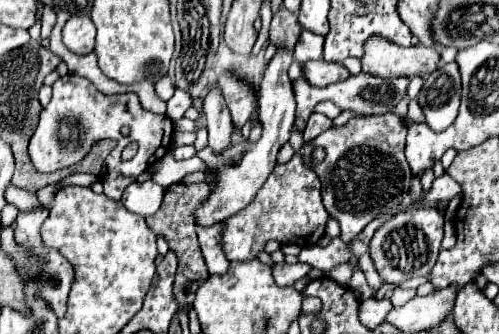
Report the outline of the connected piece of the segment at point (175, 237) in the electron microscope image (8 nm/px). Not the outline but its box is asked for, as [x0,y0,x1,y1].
[147,181,209,311]

